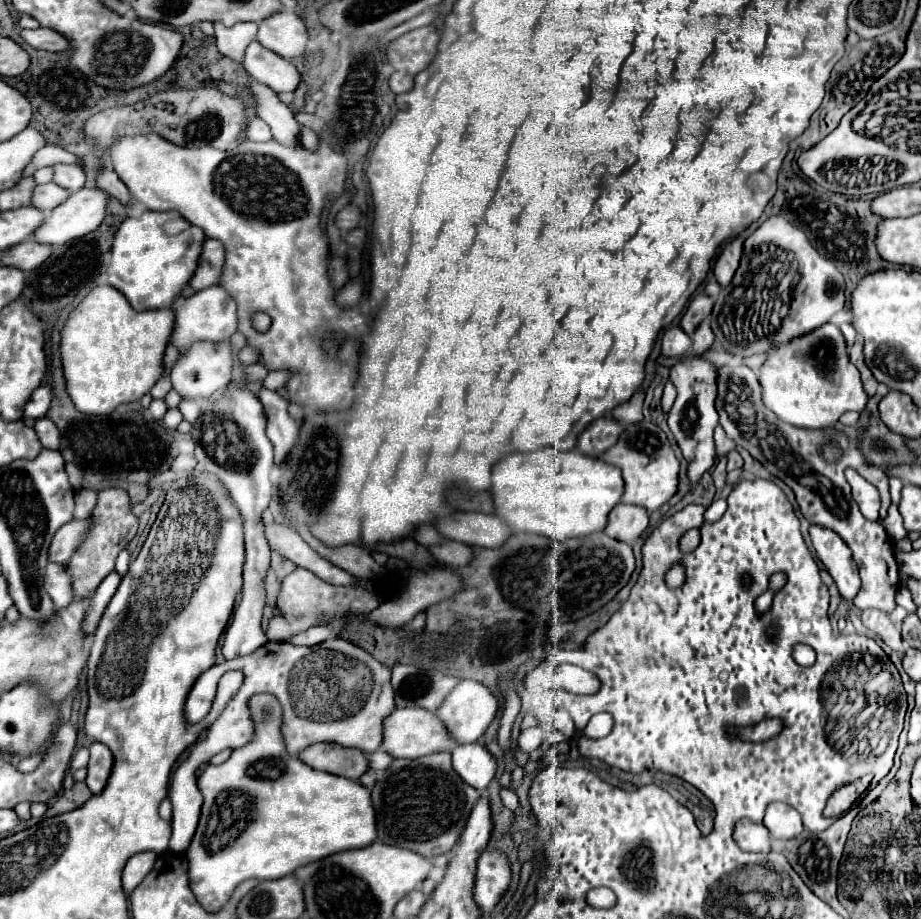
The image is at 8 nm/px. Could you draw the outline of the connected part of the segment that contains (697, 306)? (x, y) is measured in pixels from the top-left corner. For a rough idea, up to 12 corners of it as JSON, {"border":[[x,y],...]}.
{"border":[[699,293],[681,317],[685,333],[693,335],[711,313],[715,299]]}

